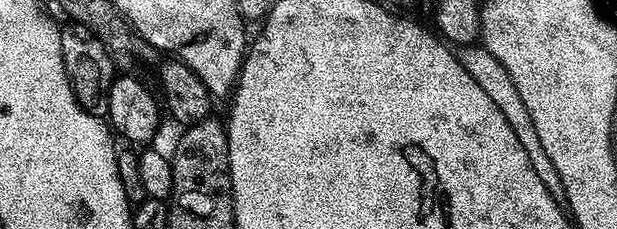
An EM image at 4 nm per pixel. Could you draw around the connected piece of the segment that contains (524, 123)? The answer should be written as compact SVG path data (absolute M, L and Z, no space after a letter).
M482 45L461 46L458 58L462 69L466 69L466 73L470 73L470 77L474 77L474 81L478 81L478 86L490 96L490 101L494 101L494 105L498 105L502 117L506 117L506 121L510 121L510 129L514 129L518 141L522 141L522 149L526 149L526 153L530 157L530 165L534 165L534 173L538 173L542 185L546 185L546 189L550 189L556 203L566 204L566 189L562 189L562 177L558 177L558 169L554 169L546 149L542 149L542 140L538 138L538 129L534 129L534 121L530 121L530 112L526 110L526 105L523 103L518 89L514 86L514 77L510 77L510 73L506 73L506 65L502 65L502 61L498 61L498 57L494 57L494 53L490 53Z

